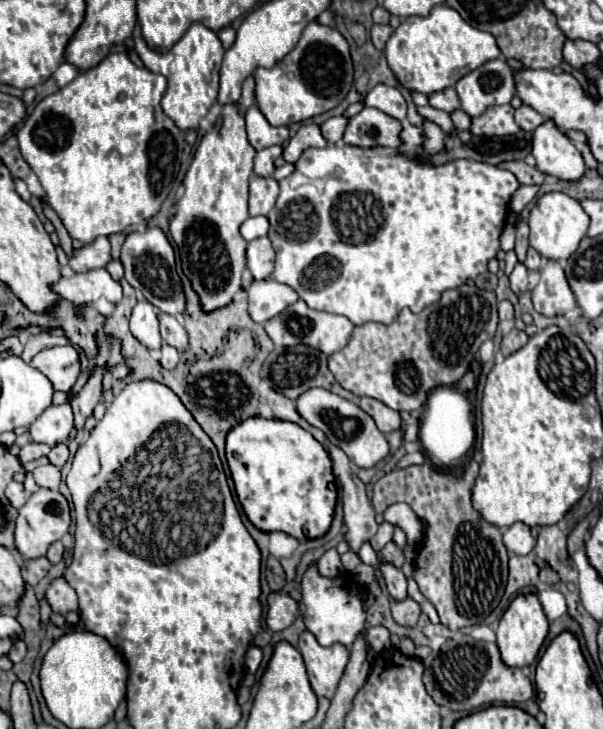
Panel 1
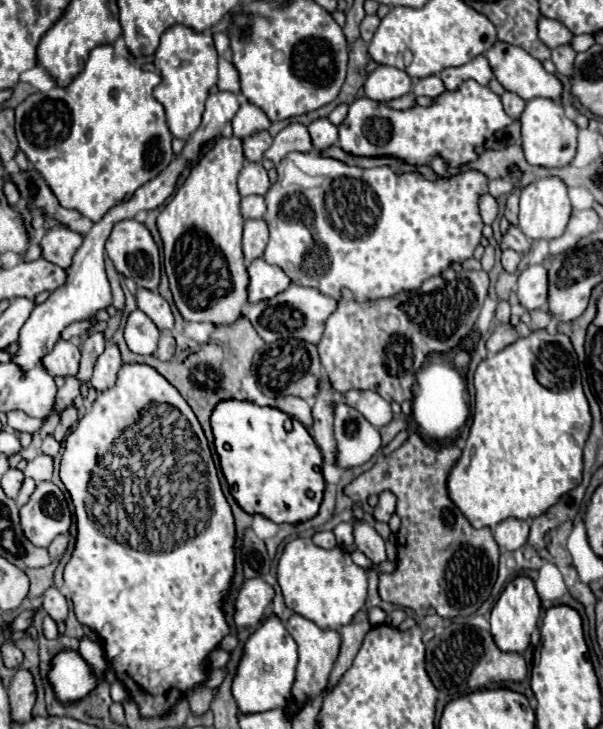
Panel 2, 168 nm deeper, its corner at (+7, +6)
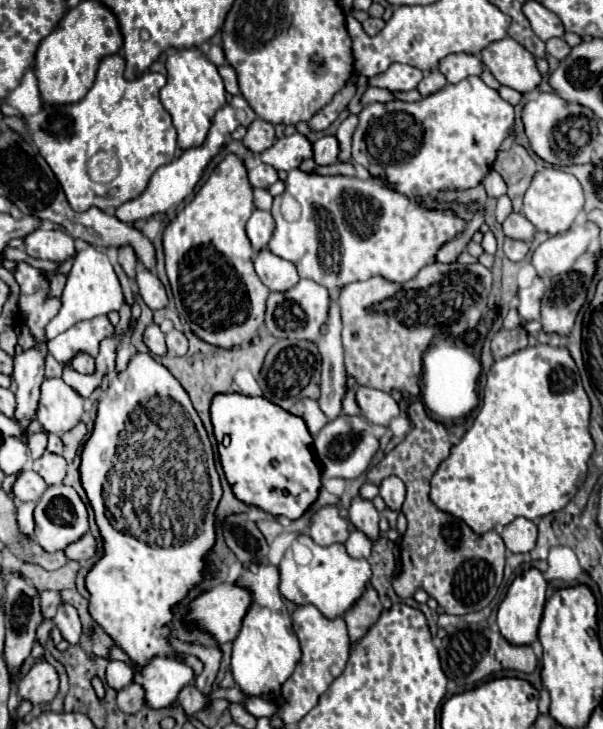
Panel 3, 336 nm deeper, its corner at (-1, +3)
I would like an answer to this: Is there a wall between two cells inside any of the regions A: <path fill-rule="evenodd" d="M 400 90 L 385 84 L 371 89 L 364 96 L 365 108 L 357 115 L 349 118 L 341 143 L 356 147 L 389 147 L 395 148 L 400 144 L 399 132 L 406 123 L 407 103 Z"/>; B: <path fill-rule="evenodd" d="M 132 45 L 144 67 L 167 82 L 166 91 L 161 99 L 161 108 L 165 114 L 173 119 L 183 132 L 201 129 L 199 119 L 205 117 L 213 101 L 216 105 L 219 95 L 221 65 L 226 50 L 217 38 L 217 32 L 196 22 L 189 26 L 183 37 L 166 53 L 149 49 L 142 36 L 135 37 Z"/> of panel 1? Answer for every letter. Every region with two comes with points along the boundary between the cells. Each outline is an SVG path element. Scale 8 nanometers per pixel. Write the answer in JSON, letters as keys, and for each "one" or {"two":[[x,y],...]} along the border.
{"A":{"two":[[365,107],[378,108],[402,123]]},"B":"one"}

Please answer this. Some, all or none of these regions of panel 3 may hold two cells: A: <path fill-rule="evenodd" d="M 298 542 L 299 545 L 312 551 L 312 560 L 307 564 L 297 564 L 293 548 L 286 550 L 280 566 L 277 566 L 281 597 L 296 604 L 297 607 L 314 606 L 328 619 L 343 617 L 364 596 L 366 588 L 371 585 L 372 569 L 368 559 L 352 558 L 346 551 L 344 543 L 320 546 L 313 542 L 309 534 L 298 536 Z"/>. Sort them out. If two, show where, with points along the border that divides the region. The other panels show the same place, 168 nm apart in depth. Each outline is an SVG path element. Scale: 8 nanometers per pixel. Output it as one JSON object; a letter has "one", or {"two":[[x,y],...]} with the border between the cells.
{"A":"one"}

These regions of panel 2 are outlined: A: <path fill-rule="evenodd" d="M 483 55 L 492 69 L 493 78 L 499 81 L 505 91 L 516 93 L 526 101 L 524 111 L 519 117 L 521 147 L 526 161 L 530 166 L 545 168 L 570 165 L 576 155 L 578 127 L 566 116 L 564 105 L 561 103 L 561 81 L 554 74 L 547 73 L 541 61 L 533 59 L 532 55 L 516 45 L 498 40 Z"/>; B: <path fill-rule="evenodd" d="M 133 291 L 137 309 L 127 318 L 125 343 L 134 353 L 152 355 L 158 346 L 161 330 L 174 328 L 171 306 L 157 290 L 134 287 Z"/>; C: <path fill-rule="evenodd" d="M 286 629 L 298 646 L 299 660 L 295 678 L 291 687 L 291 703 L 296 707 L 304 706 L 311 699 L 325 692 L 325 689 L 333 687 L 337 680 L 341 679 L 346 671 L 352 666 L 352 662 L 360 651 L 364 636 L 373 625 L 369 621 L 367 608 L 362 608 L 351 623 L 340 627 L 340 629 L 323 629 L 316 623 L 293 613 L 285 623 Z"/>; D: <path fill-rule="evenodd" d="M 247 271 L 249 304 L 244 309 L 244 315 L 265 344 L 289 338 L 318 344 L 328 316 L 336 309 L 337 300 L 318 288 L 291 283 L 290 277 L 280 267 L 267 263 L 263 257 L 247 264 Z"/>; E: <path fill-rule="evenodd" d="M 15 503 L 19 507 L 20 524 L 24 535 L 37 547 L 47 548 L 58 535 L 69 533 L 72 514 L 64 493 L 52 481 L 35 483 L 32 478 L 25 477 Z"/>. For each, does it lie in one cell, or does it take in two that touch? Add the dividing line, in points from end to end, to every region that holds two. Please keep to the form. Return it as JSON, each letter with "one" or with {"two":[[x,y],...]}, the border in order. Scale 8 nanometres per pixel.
{"A":{"two":[[560,100],[536,96],[526,101]]},"B":{"two":[[137,309],[139,308],[160,330]]},"C":{"two":[[337,630],[340,646],[329,674],[327,687]]},"D":{"two":[[291,283],[270,298],[249,302]]},"E":{"two":[[36,483],[26,502],[19,508]]}}

